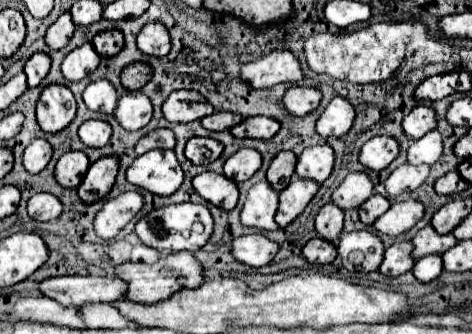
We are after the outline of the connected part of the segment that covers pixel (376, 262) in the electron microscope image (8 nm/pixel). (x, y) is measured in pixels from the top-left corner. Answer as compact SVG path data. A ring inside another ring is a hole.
M351 231L339 241L339 257L347 271L377 271L383 261L383 241L371 231Z

